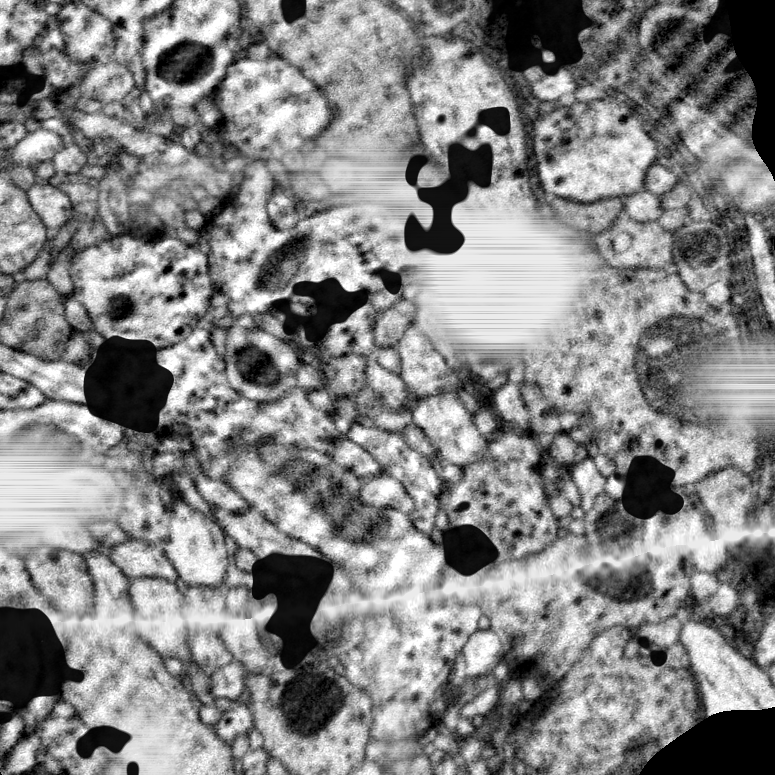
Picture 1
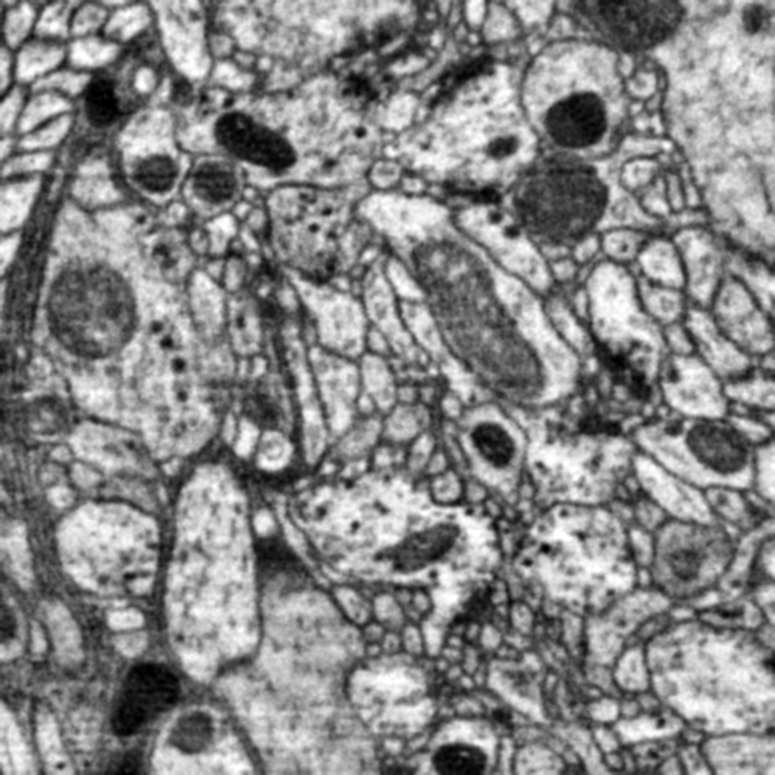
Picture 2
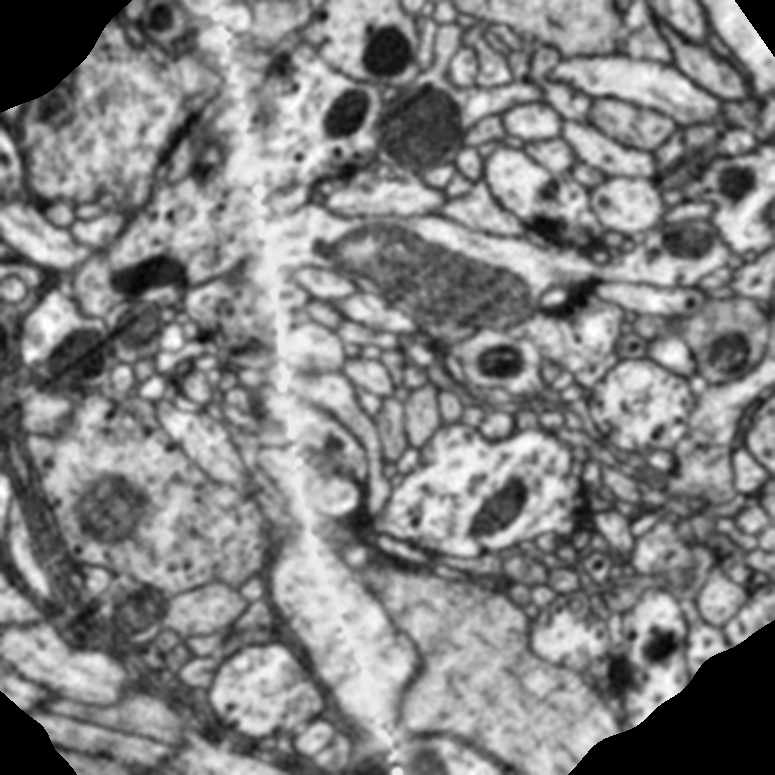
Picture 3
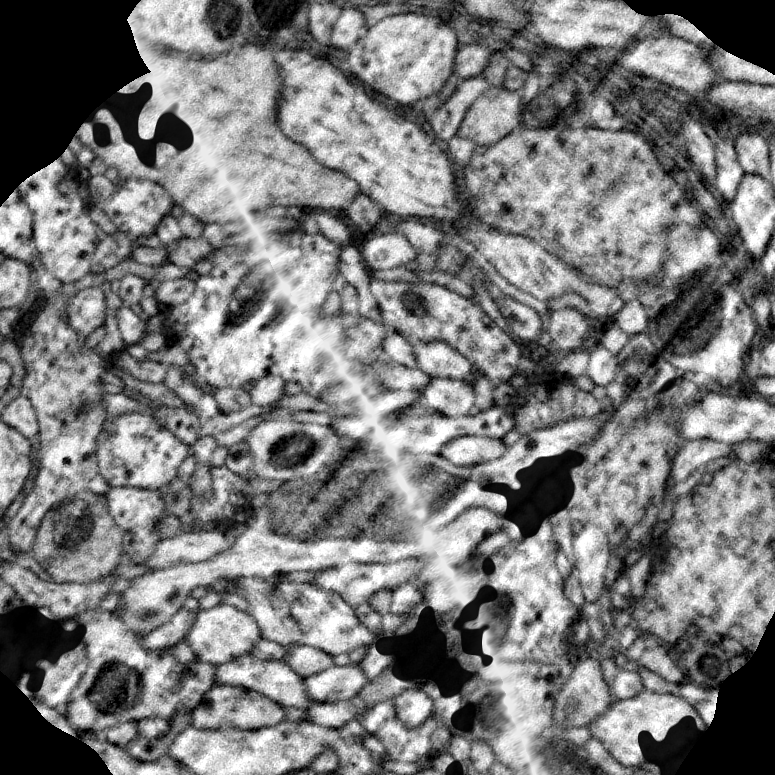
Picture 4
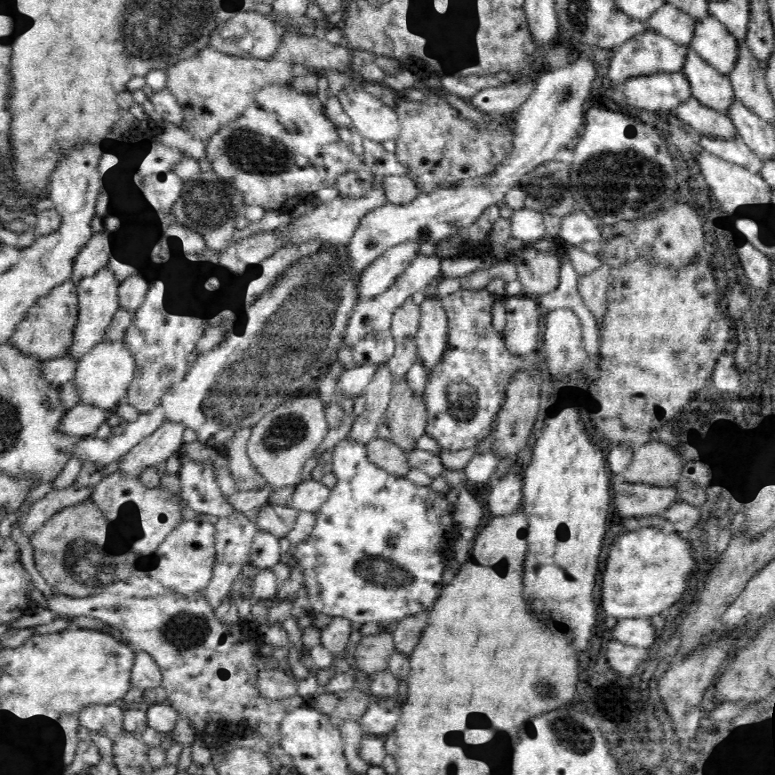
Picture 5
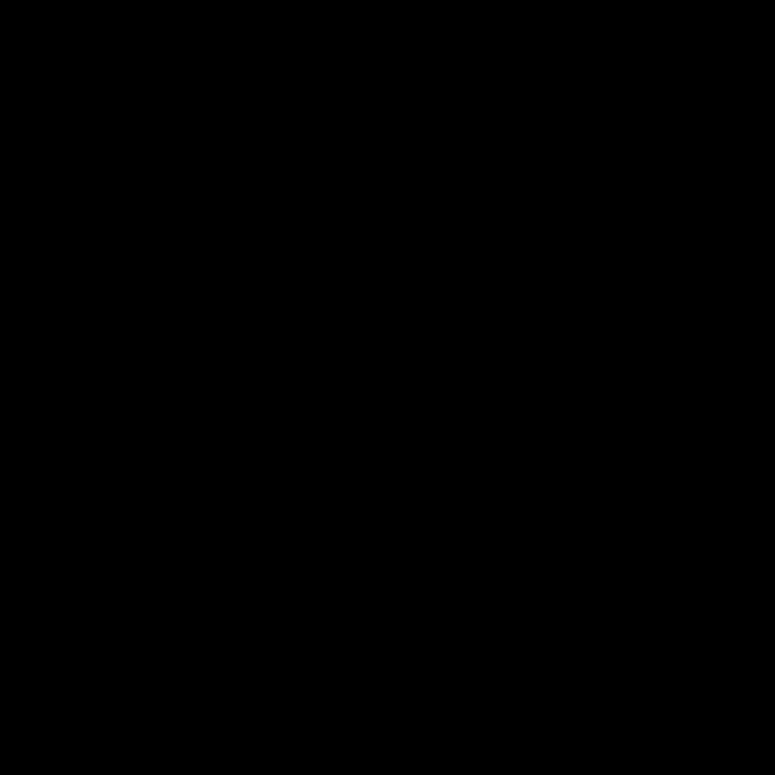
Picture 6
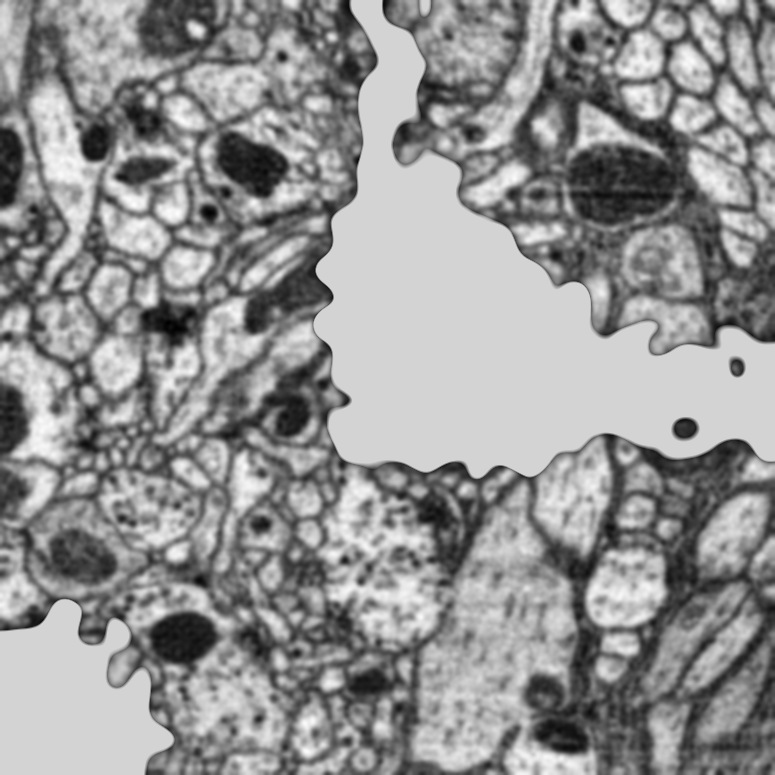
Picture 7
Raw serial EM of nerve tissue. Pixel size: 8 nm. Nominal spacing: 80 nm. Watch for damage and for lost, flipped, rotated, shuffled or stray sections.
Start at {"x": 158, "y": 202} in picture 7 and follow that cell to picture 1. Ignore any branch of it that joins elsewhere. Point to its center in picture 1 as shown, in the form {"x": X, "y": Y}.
{"x": 228, "y": 681}

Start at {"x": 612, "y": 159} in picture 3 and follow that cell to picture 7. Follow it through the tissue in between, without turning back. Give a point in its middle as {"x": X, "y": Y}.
{"x": 108, "y": 289}

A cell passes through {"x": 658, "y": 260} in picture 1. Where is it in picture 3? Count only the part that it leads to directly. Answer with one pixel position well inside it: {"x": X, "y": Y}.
{"x": 203, "y": 611}

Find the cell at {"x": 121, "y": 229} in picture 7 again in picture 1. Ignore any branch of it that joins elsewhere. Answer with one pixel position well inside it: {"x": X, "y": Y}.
{"x": 160, "y": 604}

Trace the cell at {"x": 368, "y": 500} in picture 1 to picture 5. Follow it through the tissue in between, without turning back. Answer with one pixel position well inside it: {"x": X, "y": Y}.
{"x": 378, "y": 277}

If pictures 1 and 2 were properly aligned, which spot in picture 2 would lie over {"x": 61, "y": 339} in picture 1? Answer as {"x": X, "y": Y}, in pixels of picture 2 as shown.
{"x": 669, "y": 540}

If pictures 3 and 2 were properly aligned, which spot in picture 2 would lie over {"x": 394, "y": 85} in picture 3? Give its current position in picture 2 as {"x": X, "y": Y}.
{"x": 564, "y": 152}

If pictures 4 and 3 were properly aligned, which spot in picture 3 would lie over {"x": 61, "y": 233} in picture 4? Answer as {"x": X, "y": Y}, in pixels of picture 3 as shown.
{"x": 654, "y": 635}

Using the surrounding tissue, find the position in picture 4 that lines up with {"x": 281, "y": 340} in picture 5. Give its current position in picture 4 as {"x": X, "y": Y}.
{"x": 367, "y": 511}

